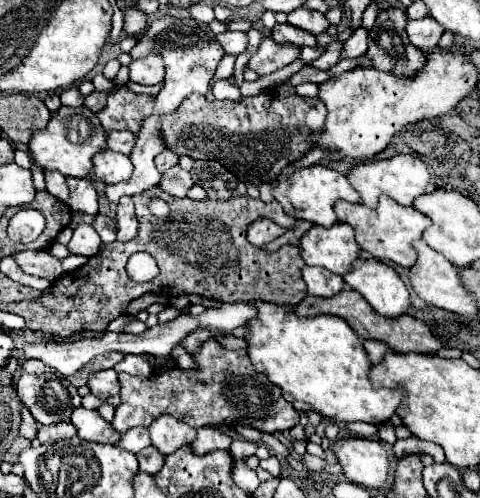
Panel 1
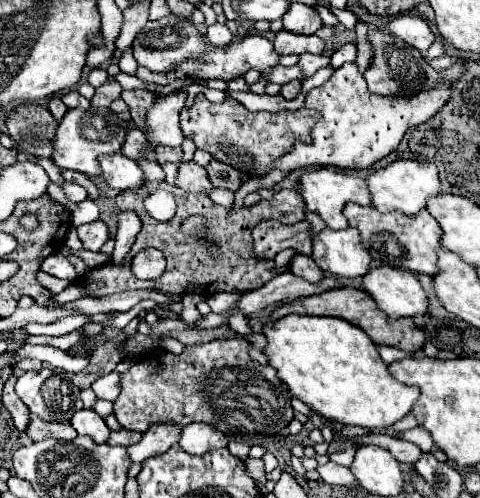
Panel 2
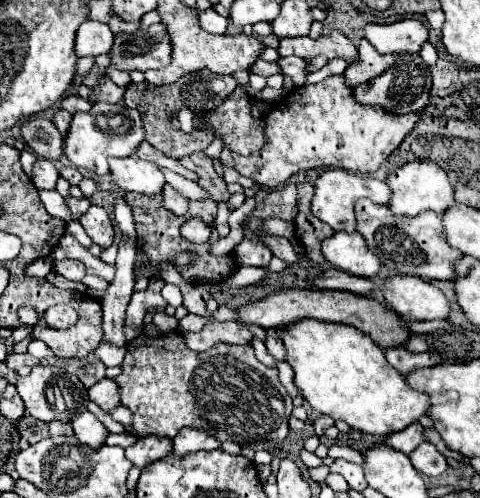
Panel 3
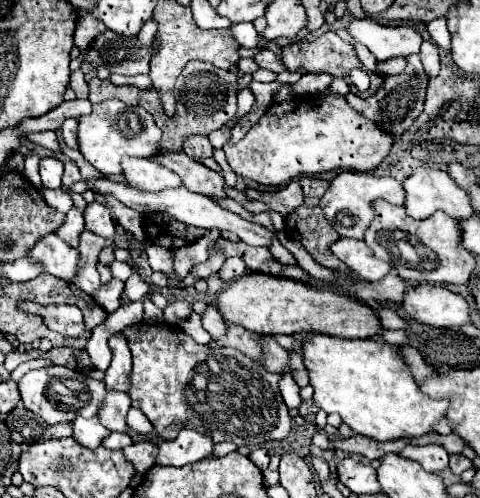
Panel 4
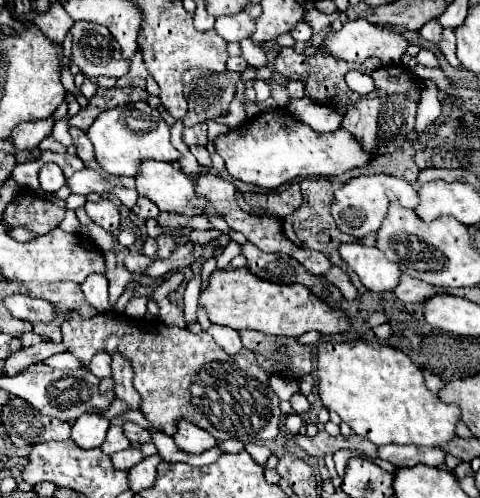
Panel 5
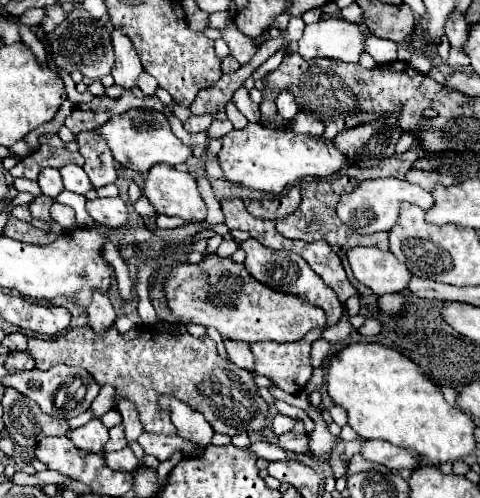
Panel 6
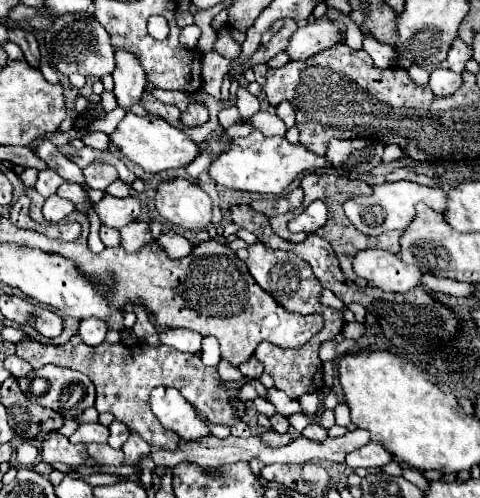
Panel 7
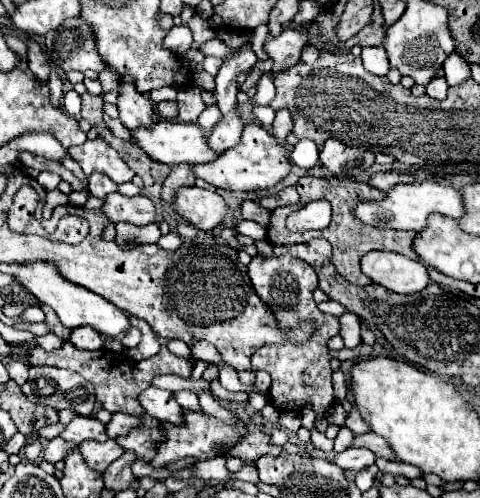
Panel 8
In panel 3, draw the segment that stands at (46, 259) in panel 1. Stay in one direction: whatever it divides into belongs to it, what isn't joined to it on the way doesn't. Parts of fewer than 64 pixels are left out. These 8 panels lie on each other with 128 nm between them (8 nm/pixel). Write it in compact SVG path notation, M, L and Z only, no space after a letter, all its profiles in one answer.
M52 260L52 270L68 280L80 282L86 276L86 268L78 260Z

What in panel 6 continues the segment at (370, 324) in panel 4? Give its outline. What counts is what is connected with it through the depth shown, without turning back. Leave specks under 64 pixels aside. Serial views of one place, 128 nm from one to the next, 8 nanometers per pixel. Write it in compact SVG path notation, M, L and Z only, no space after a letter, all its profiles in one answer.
M216 254L204 258L200 264L180 264L172 270L168 276L168 282L164 286L164 292L168 296L168 306L178 322L196 322L202 326L216 328L222 336L228 336L232 340L244 340L248 344L260 342L260 340L274 340L274 342L296 342L300 340L308 330L312 328L326 328L326 314L322 308L310 304L308 300L294 296L294 294L282 294L276 292L258 280L254 280L244 264L236 264L230 258L218 258Z

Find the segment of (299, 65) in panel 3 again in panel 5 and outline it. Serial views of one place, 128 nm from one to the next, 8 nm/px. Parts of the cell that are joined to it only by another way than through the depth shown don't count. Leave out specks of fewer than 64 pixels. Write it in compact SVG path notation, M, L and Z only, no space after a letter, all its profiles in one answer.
M242 40L240 46L242 46L242 58L244 58L250 66L262 68L262 66L268 64L268 56L266 56L264 50L262 50L258 44L254 44L252 40Z

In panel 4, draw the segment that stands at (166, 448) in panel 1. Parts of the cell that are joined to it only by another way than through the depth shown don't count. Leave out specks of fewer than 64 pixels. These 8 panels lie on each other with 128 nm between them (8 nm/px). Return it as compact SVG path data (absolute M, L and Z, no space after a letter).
M140 442L124 448L124 456L134 464L134 470L138 474L144 474L156 464L158 456L158 446L154 442Z

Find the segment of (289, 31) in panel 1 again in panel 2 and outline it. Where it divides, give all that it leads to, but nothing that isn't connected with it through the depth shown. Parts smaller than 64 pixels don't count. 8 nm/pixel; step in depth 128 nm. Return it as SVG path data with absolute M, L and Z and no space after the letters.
M280 30L274 38L274 48L278 54L322 54L324 42L318 36L306 36L306 34L294 34Z

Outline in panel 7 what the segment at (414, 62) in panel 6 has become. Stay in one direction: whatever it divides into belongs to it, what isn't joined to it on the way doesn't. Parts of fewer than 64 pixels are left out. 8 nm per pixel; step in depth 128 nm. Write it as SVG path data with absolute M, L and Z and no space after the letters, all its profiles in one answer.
M412 64L407 71L412 80L419 86L426 86L428 84L430 74L421 66Z

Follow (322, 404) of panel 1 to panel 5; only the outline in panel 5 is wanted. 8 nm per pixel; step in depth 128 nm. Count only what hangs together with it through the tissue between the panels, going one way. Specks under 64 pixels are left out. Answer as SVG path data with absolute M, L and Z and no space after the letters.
M366 340L326 342L316 346L316 378L318 396L330 412L336 412L358 436L368 438L376 446L384 444L416 444L416 446L440 446L452 440L454 426L460 420L460 408L456 404L444 404L434 392L424 386L422 370L400 350Z

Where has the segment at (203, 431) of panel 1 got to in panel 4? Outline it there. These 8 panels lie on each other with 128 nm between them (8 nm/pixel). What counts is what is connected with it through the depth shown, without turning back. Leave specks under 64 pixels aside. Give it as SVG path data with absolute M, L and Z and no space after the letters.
M182 428L176 440L164 440L158 446L158 464L170 466L184 466L190 462L198 462L212 454L214 442L196 430Z

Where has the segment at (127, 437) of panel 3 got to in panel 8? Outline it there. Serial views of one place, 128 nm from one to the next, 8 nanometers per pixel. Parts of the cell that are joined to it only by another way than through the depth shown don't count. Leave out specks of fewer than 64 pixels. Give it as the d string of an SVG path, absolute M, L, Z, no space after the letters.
M122 412L114 414L112 420L106 424L108 437L115 439L119 436L126 436L132 430L132 424L136 424L134 416L128 416L128 414L122 414Z

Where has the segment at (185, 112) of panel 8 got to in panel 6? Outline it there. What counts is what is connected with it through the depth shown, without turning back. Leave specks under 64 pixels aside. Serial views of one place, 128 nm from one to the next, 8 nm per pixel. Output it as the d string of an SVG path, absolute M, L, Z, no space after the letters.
M202 114L202 116L190 116L186 122L184 122L184 128L188 132L206 132L208 126L212 124L212 116L210 114Z

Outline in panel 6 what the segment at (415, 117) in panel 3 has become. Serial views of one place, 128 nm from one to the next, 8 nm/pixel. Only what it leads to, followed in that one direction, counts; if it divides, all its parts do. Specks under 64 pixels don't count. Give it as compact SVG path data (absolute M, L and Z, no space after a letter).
M260 122L222 136L222 150L218 152L218 158L226 180L270 194L280 194L298 178L330 176L348 164L346 154L336 148L334 140L328 142L326 138L310 134L294 134L288 128L270 128Z

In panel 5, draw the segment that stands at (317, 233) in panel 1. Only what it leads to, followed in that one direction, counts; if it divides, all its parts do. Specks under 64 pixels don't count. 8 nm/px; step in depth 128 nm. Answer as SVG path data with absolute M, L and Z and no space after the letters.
M360 242L342 244L338 248L342 260L360 276L362 284L372 292L386 292L398 284L400 268L394 262L384 258L374 246L364 246Z

